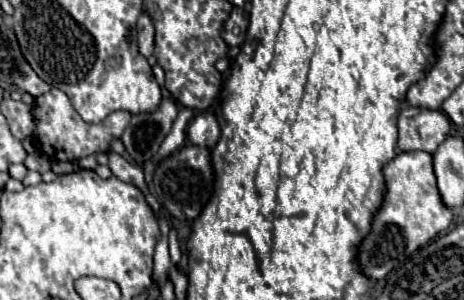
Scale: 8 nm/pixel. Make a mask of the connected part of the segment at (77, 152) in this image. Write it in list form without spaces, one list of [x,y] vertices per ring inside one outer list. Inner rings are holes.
[[[50,89],[46,95],[40,95],[34,101],[34,139],[46,157],[56,161],[78,161],[94,153],[108,153],[110,141],[122,135],[126,123],[130,123],[130,117],[132,115],[128,111],[114,111],[102,123],[90,125],[74,111],[64,91]]]

